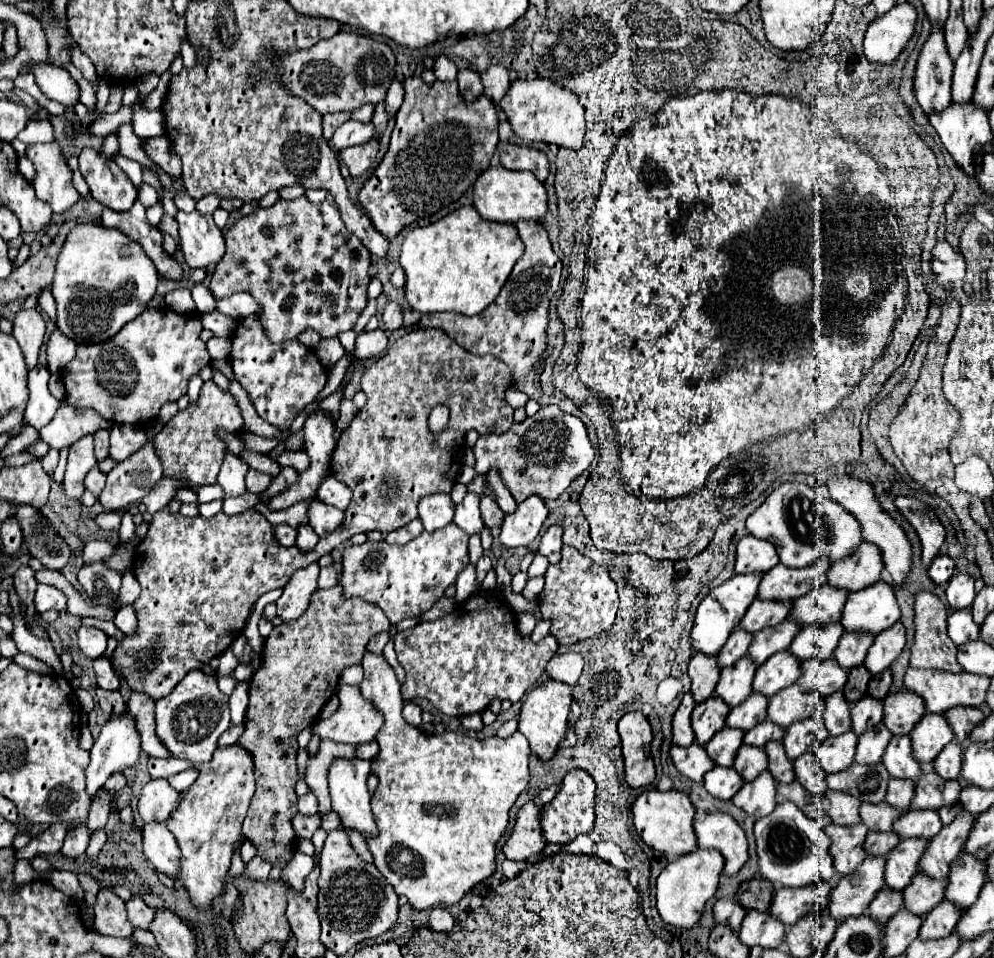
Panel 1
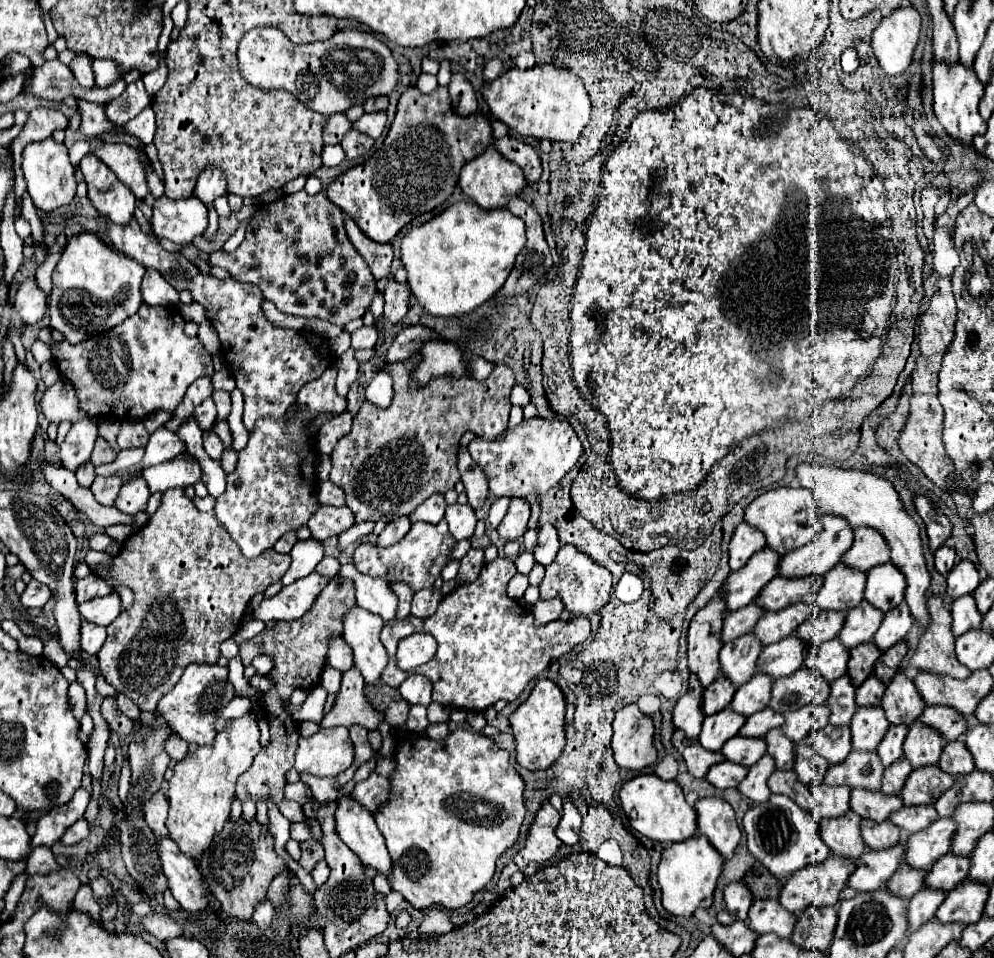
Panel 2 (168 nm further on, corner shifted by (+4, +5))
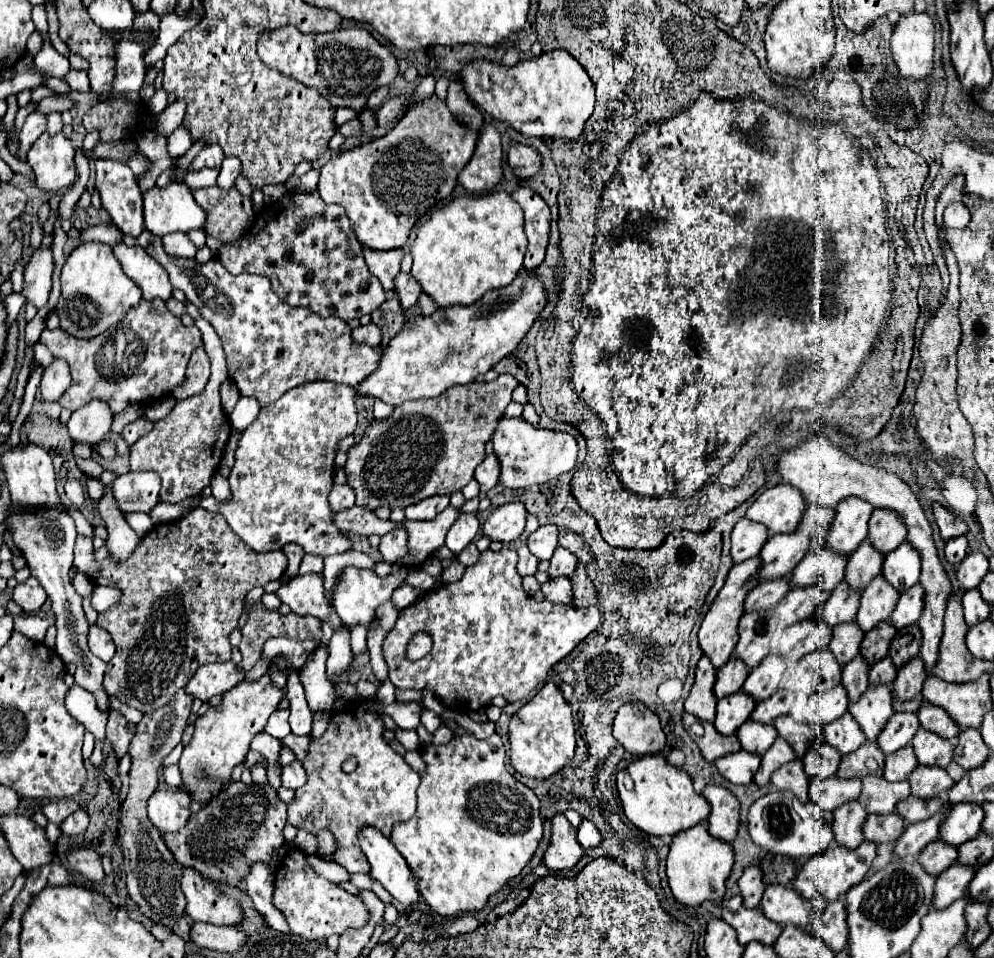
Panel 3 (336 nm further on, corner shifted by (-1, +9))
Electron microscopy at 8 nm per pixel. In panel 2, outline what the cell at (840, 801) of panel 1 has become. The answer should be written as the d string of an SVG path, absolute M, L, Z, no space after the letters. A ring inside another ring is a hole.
M820 784L814 788L814 794L818 796L818 804L814 810L818 818L834 818L850 810L850 786L832 788L832 786Z

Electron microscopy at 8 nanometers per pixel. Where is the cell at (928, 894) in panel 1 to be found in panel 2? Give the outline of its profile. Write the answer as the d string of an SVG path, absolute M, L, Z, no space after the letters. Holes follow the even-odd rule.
M948 852L938 862L932 864L928 876L926 876L926 888L942 888L952 890L962 880L966 880L970 870L970 858L968 856L956 856Z

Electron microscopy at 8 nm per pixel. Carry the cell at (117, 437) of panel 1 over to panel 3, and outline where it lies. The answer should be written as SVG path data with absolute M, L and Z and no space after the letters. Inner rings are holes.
M141 416L139 420L135 420L135 422L131 422L129 426L125 426L123 438L125 438L125 442L131 446L131 444L135 444L141 436L145 436L145 434L151 432L151 430L153 430L153 422L147 420L145 416Z

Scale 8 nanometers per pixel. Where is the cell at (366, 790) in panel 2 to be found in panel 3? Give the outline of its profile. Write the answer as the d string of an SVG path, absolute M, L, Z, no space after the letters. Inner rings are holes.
M353 700L341 712L333 712L327 732L321 738L311 738L309 754L303 762L307 782L295 790L295 800L289 804L289 824L305 828L311 834L321 828L333 832L337 840L333 860L347 872L369 872L369 862L357 844L357 832L363 826L375 826L389 836L395 822L409 820L417 810L415 790L419 786L419 774L389 748L381 736L383 730L377 714L365 712L359 700ZM349 756L357 758L357 770L345 774L341 764Z

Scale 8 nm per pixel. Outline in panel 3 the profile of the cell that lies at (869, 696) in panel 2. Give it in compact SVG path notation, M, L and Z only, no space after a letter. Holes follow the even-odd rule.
M883 658L875 666L871 666L871 670L869 670L869 684L873 684L873 686L877 686L877 684L889 686L895 680L895 674L897 674L897 670L895 670L893 662L889 658Z

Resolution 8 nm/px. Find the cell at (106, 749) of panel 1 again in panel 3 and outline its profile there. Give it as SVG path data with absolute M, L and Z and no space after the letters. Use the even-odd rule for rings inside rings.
M55 800L55 802L49 802L49 804L45 804L45 806L43 806L43 814L47 816L47 820L49 820L49 822L53 822L53 824L61 826L61 822L63 822L69 814L73 814L75 810L79 810L79 808L81 808L81 806L79 806L77 802Z

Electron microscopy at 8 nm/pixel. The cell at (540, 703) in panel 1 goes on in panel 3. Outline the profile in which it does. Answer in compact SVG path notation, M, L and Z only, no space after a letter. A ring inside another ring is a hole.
M547 682L523 708L515 712L509 724L511 742L511 766L529 778L549 778L551 774L565 768L575 752L575 728L571 706L565 702L563 692L555 682Z

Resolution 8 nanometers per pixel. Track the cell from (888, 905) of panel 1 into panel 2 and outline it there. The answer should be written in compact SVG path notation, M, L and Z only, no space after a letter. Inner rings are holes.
M902 864L894 872L894 876L890 878L888 890L898 894L898 896L902 896L902 898L912 898L918 890L922 890L926 874L928 874L928 870L918 870L918 868Z

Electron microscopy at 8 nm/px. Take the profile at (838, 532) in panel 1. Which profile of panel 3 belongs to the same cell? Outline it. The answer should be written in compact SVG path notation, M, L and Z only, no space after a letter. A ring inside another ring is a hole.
M777 484L765 490L749 506L745 518L765 524L769 534L793 534L799 528L807 506L807 498L803 498L791 484Z

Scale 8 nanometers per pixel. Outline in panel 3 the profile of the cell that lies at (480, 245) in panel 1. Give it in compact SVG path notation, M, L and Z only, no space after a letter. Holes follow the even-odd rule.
M495 190L485 196L461 196L453 198L447 206L437 210L419 230L411 248L413 268L411 276L421 284L423 292L429 294L439 308L469 306L477 302L485 292L507 286L517 272L523 268L523 256L527 238L523 232L523 210L503 190Z

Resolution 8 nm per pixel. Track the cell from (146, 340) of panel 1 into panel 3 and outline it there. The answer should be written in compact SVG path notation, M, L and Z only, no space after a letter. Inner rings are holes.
M141 300L139 306L131 308L119 324L111 326L109 330L105 330L103 334L99 334L95 338L87 338L87 340L75 338L59 328L59 330L43 330L39 342L45 344L53 352L55 358L67 360L67 364L71 368L73 384L59 402L63 408L77 410L91 400L101 400L101 402L109 404L113 414L117 414L117 412L123 412L131 404L145 404L145 402L165 398L173 392L175 386L183 384L187 362L189 362L191 354L195 352L195 348L201 346L203 338L201 338L197 326L189 326L189 328L183 326L183 322L167 310L163 300Z

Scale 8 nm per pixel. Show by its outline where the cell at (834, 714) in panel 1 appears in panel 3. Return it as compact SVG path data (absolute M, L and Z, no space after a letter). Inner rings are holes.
M855 656L847 666L843 666L843 688L847 690L849 702L855 704L861 694L867 690L867 676L869 676L869 668L867 662L863 662L861 656Z

